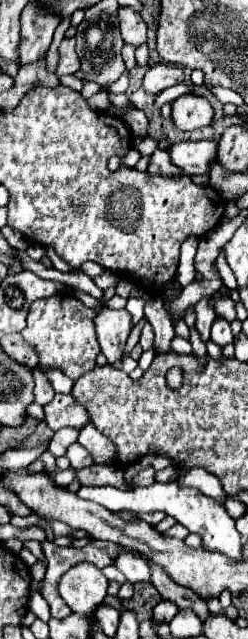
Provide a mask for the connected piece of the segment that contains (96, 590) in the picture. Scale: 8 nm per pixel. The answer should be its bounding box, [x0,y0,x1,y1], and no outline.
[58,563,109,615]

